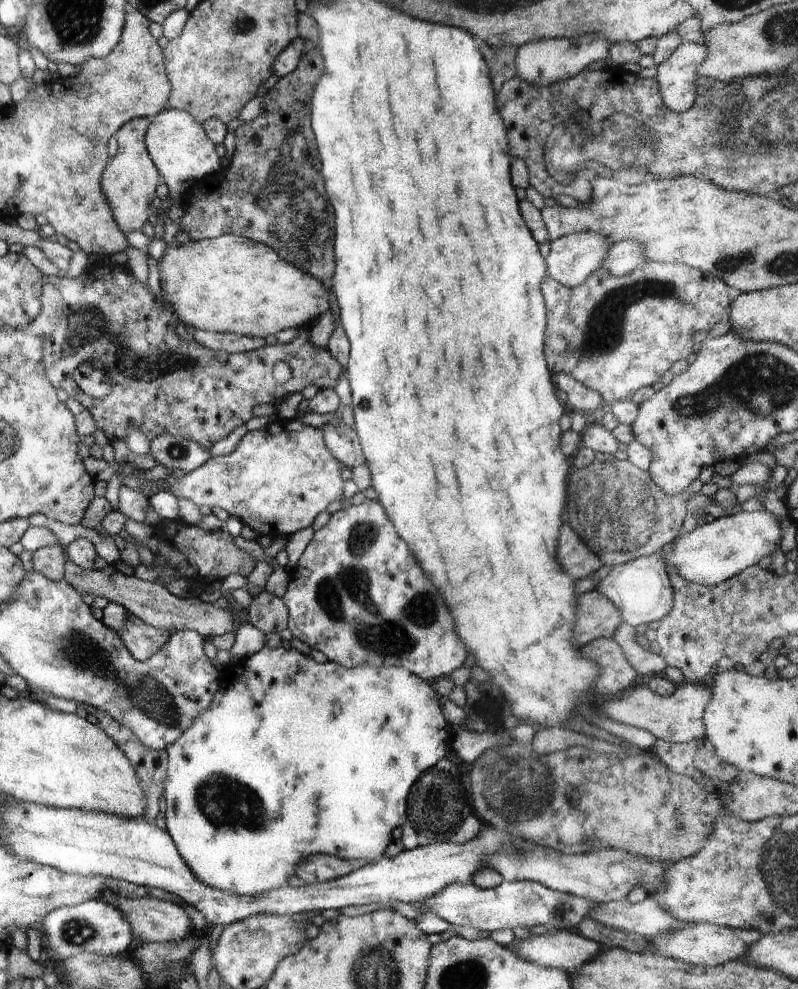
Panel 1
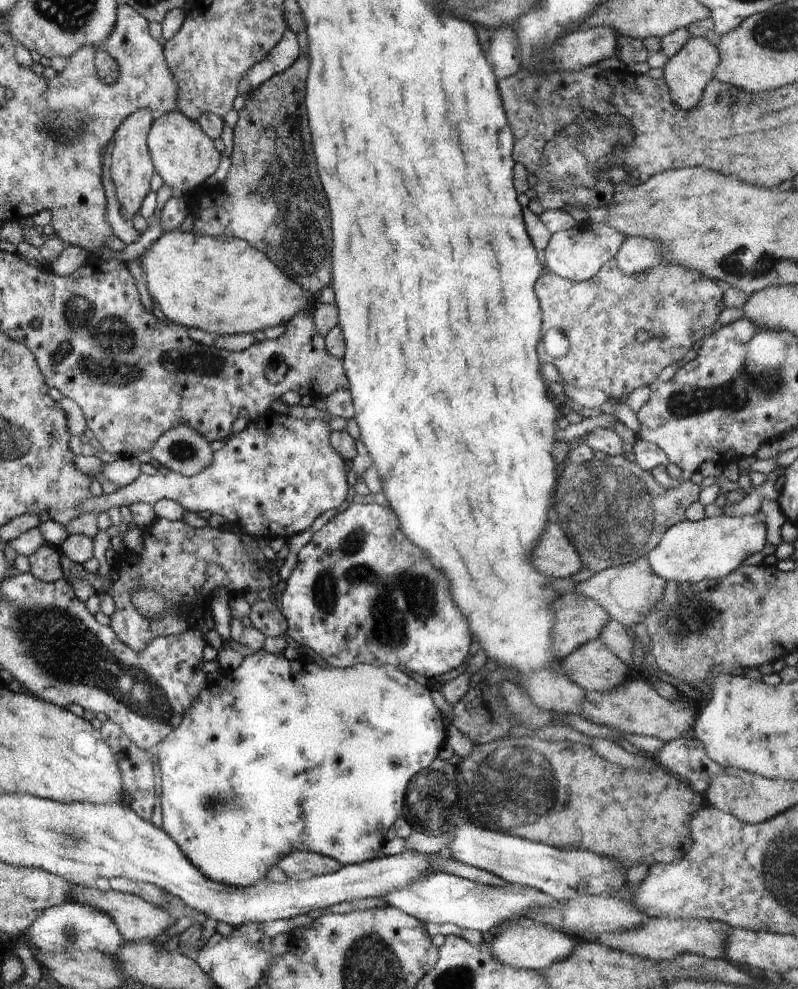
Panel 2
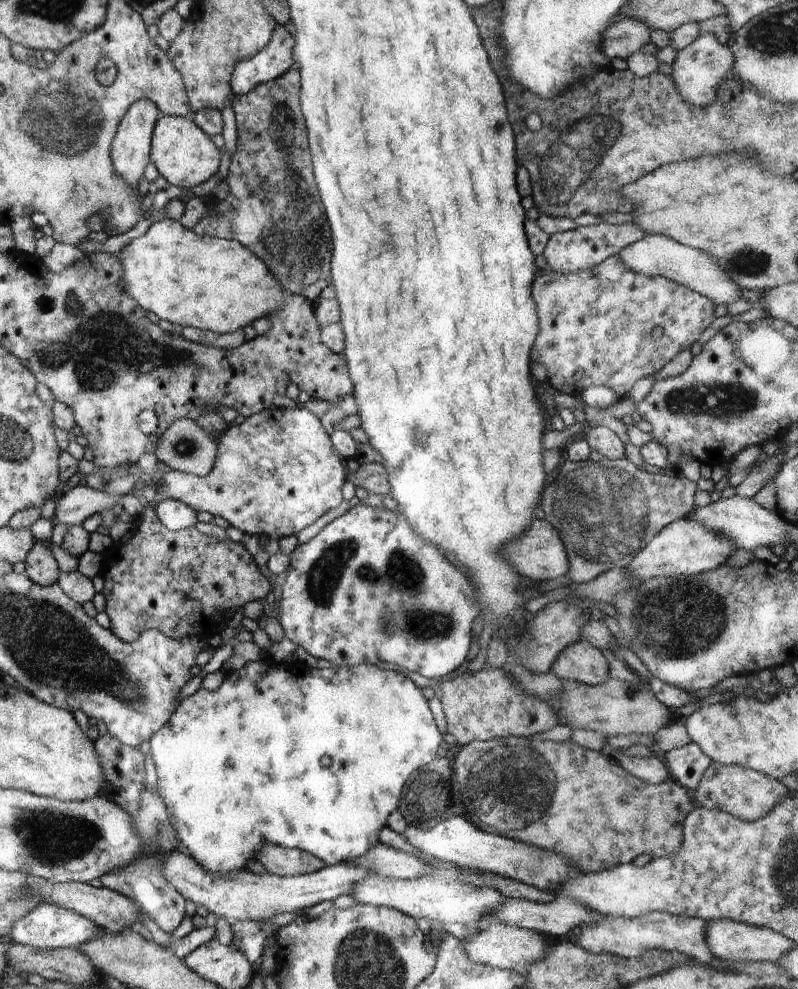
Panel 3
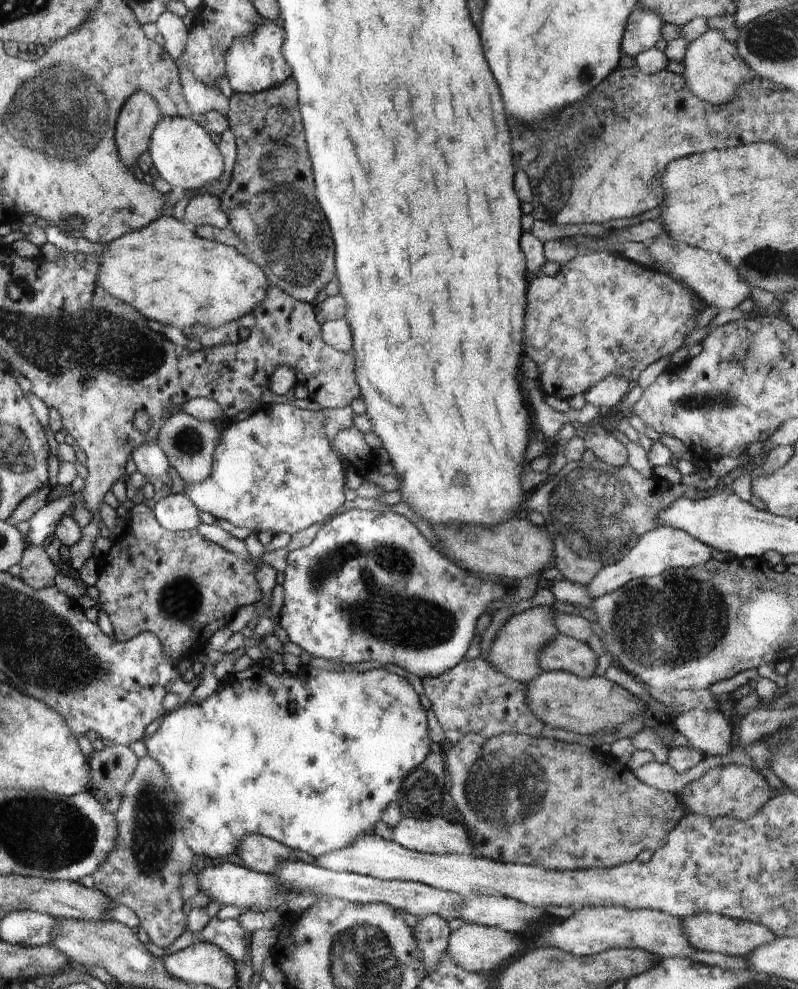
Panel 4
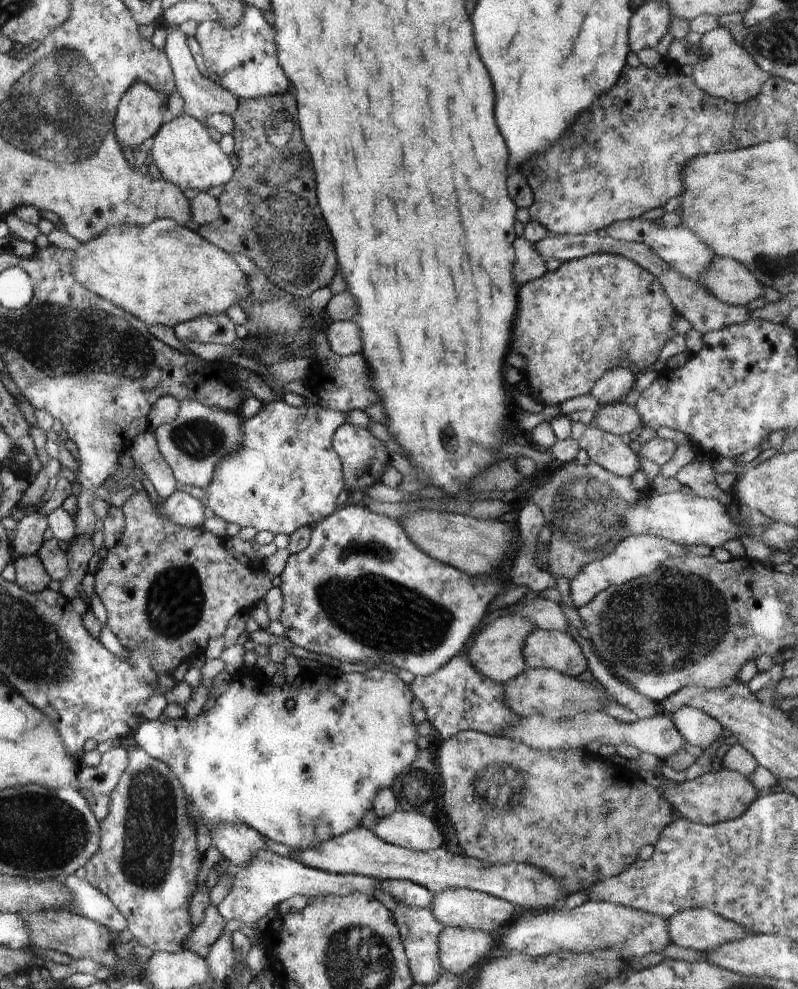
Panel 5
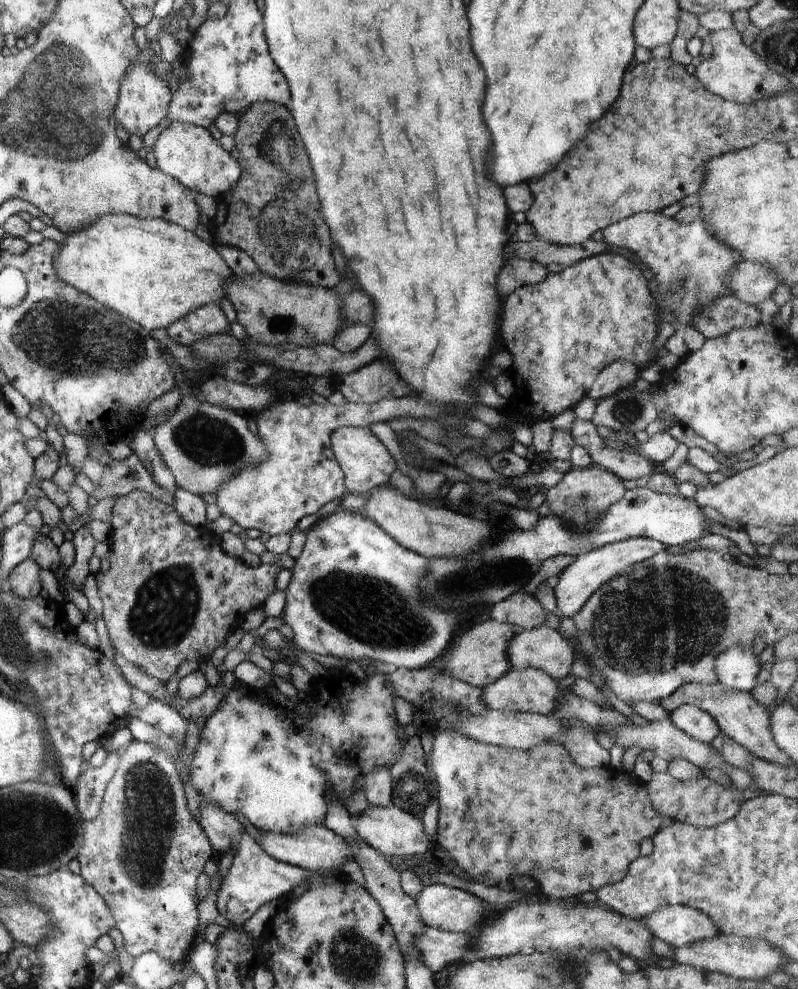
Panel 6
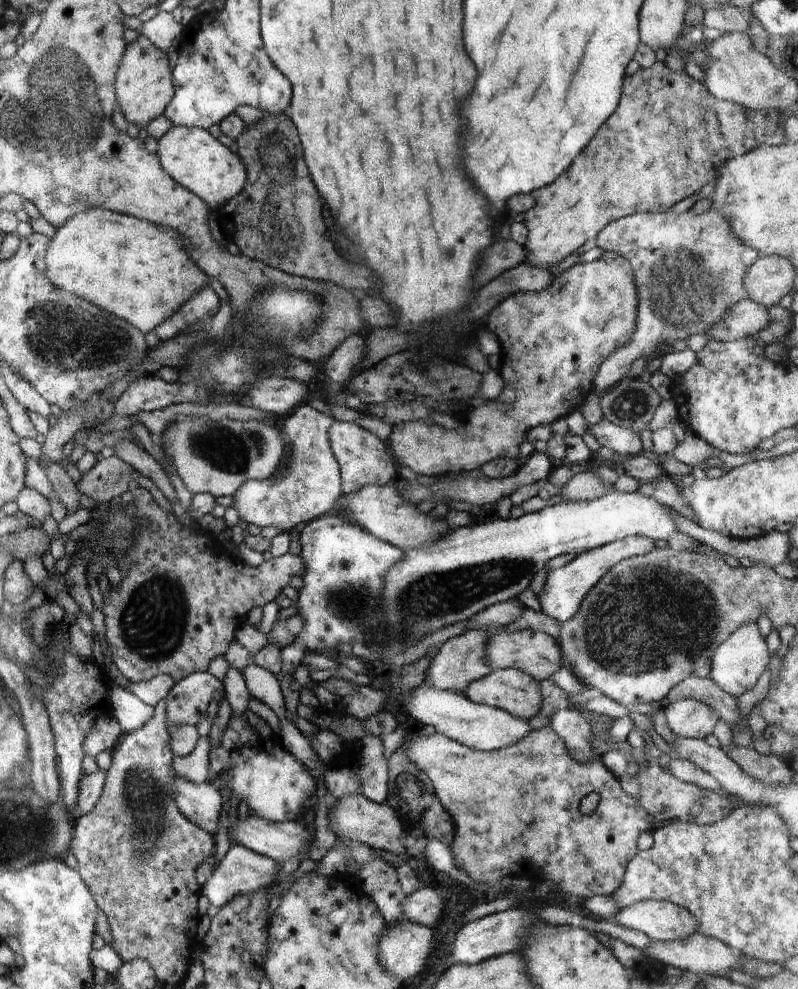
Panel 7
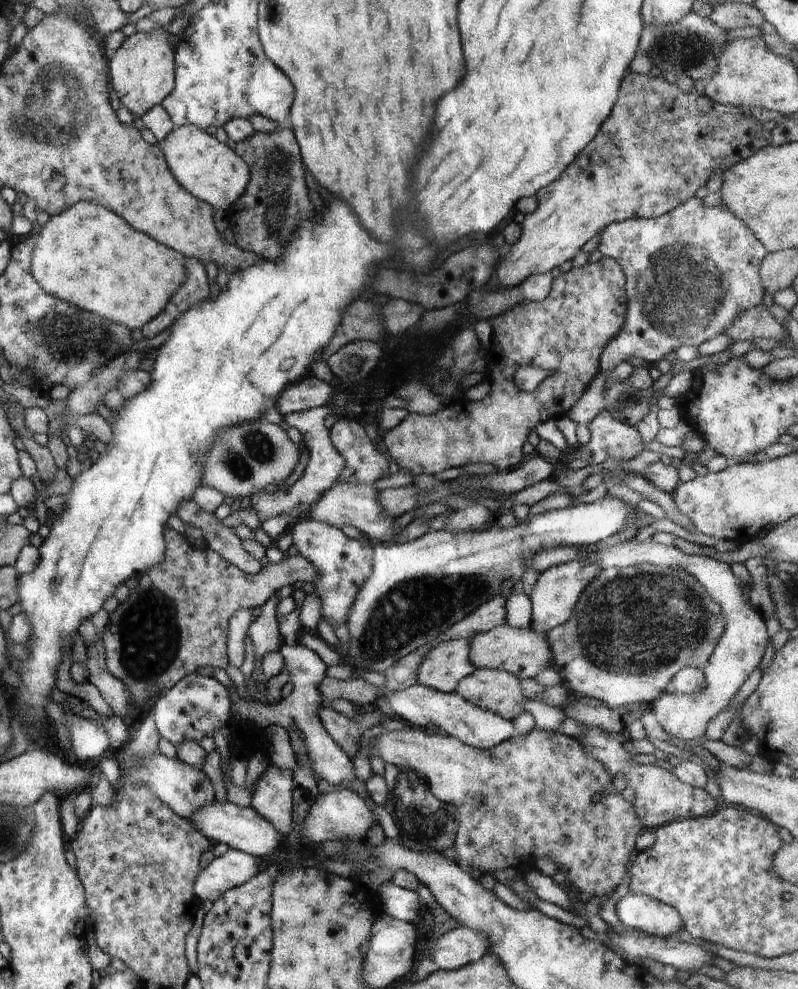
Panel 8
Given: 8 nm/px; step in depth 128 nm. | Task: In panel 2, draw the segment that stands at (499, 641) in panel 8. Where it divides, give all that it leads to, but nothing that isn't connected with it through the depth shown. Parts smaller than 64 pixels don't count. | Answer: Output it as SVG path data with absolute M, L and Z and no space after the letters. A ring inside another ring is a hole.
M600 639L588 641L561 660L563 672L574 684L585 691L614 692L631 676L633 668L628 668L618 656L606 648Z

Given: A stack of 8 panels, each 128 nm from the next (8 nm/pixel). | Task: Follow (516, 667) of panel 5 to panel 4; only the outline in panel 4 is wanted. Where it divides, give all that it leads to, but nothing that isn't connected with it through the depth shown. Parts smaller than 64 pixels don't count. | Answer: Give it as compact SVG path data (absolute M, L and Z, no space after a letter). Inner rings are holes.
M535 606L528 608L511 616L494 638L492 648L488 652L488 662L504 676L518 680L518 682L529 683L536 680L542 674L542 668L538 664L538 654L542 652L542 648L560 635L556 624L554 624L554 609L547 606Z

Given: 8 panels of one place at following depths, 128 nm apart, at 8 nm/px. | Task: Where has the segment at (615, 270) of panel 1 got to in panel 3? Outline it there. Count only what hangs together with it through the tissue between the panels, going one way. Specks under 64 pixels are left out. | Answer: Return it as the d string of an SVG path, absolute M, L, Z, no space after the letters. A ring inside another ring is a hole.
M644 235L640 240L626 246L619 252L622 262L628 270L644 276L663 276L668 280L677 282L686 288L707 296L714 305L732 304L740 299L741 288L731 279L730 274L724 272L714 256L706 254L703 250L696 250L680 244L664 235Z

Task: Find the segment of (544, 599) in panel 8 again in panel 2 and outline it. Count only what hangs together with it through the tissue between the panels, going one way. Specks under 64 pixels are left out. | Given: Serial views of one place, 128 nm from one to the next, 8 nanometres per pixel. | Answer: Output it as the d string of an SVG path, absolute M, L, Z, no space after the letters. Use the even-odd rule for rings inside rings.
M758 514L740 517L713 516L698 521L684 519L668 528L660 544L648 552L645 558L652 572L667 581L695 583L701 580L718 580L742 566L752 554L758 554L766 546L766 524Z

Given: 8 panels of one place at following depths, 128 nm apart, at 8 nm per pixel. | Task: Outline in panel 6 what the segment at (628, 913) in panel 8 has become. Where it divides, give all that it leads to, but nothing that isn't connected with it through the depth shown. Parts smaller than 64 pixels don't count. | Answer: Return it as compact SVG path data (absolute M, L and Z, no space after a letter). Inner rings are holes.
M682 905L660 906L642 922L652 936L667 942L674 949L721 934L706 914Z

